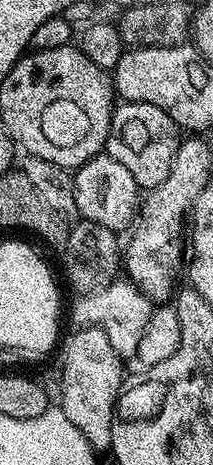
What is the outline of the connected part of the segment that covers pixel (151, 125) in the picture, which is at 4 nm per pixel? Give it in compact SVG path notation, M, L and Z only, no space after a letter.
M121 102L112 112L106 153L130 169L130 177L134 177L137 187L151 189L166 181L170 165L174 165L174 153L178 153L181 138L181 128L176 126L170 116L162 113L158 105Z

